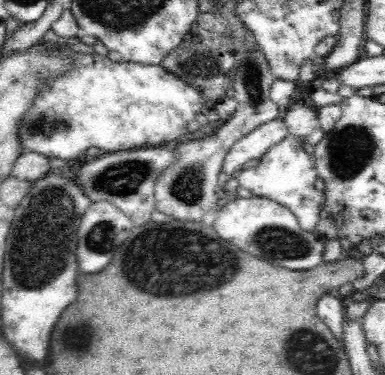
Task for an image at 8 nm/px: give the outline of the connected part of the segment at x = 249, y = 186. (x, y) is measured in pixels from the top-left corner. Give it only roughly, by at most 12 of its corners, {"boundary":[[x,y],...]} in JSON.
{"boundary":[[290,134],[241,169],[240,187],[316,233],[324,191]]}

